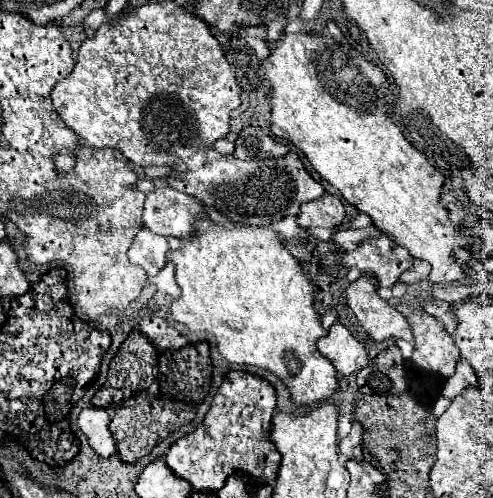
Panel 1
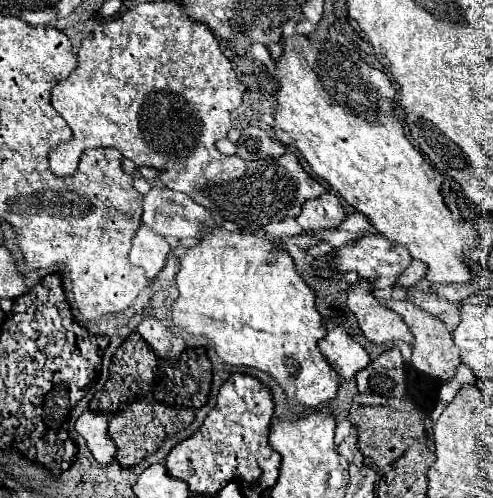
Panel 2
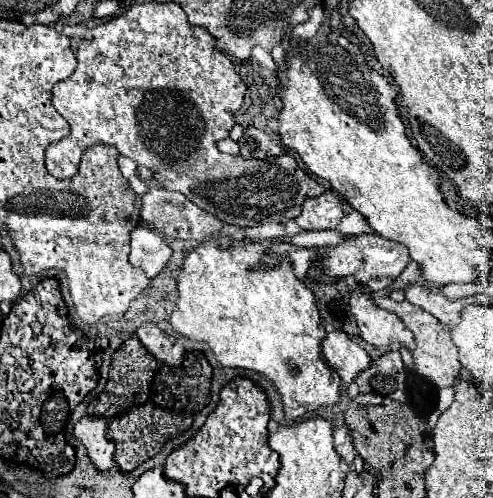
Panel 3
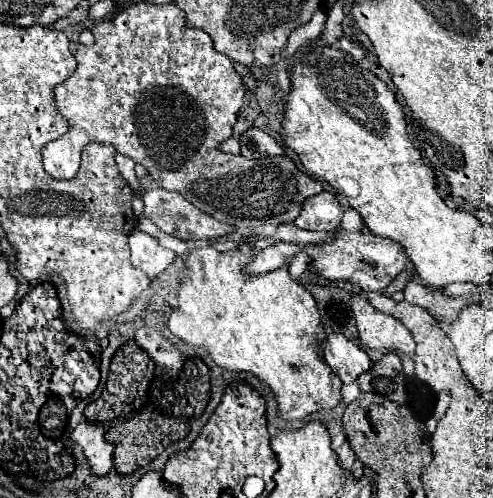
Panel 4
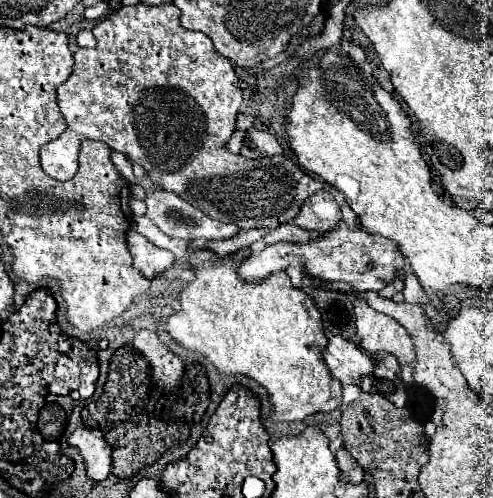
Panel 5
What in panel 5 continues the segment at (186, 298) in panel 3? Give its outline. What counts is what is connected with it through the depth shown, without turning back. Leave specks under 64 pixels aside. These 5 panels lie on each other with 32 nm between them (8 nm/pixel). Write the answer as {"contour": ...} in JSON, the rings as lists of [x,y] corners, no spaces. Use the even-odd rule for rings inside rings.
{"contour":[[[208,250],[194,252],[190,256],[194,280],[188,282],[188,286],[182,290],[182,308],[166,320],[164,330],[178,346],[188,352],[202,354],[218,370],[228,370],[226,374],[230,376],[248,376],[256,380],[268,392],[268,398],[272,402],[272,422],[296,422],[318,412],[332,412],[340,408],[342,386],[330,376],[324,362],[324,348],[328,340],[320,324],[320,312],[316,310],[312,298],[302,290],[294,288],[286,272],[276,272],[266,280],[254,284],[242,282],[236,270],[248,254],[250,250],[244,250],[240,254],[218,258]]]}

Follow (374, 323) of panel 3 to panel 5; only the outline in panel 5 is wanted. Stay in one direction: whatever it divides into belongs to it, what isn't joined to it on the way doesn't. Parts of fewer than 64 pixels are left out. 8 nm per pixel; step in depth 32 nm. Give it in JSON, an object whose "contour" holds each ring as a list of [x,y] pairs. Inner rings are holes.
{"contour":[[[362,298],[354,300],[354,316],[356,336],[362,350],[368,354],[392,354],[398,358],[400,366],[408,366],[416,360],[412,338],[396,320],[372,310]]]}

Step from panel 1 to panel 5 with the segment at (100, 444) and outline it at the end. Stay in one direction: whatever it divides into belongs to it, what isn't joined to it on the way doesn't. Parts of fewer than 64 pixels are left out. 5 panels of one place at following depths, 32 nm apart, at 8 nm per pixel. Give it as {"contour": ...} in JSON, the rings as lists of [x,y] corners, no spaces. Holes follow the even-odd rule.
{"contour":[[[78,428],[68,438],[68,444],[80,450],[86,464],[86,474],[88,478],[92,478],[92,482],[100,482],[108,478],[112,468],[112,456],[110,456],[112,448],[104,442],[100,430]]]}

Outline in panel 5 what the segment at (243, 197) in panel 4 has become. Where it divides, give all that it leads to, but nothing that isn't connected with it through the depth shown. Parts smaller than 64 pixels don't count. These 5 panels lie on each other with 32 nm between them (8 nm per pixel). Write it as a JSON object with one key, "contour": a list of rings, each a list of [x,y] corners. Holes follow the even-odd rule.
{"contour":[[[134,4],[122,6],[96,22],[92,28],[96,46],[76,50],[72,74],[56,88],[66,130],[58,140],[40,148],[44,172],[56,180],[70,180],[78,170],[80,142],[88,138],[100,140],[132,162],[138,162],[158,188],[178,194],[188,204],[220,222],[240,224],[240,228],[276,228],[290,222],[292,216],[300,212],[302,202],[322,190],[322,182],[302,172],[286,156],[246,160],[226,150],[224,138],[232,136],[236,112],[242,102],[242,90],[234,84],[240,78],[232,64],[216,54],[212,40],[204,32],[182,28],[178,18],[180,12],[174,4]]]}

